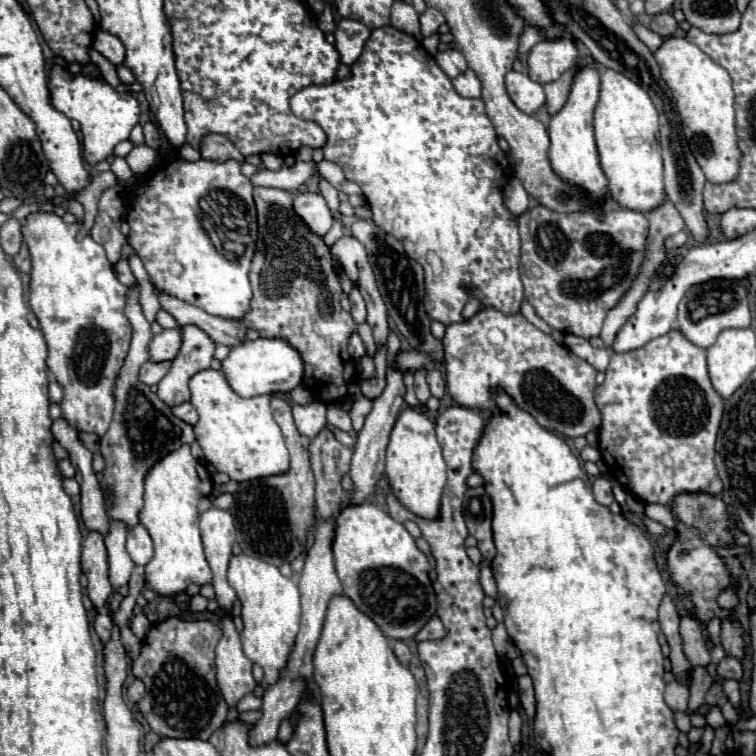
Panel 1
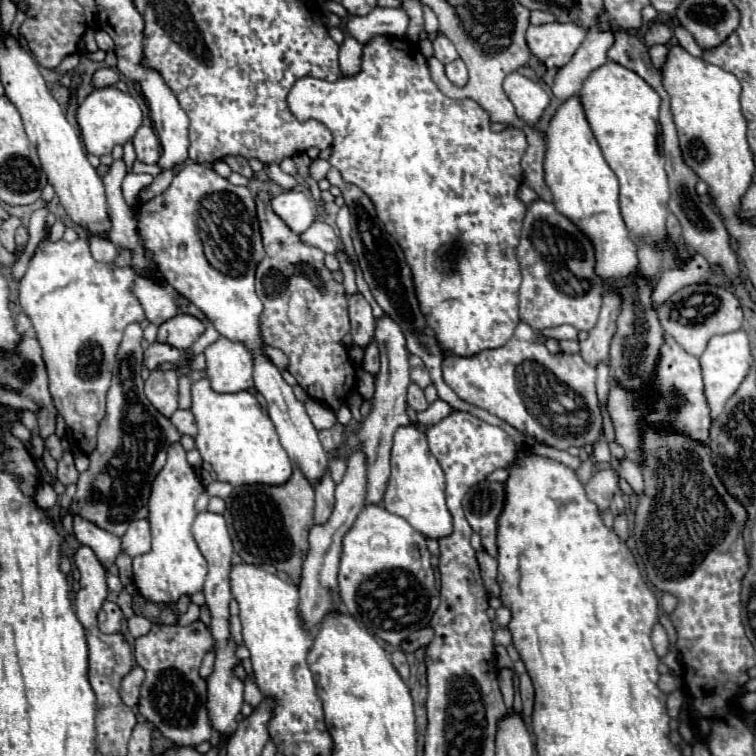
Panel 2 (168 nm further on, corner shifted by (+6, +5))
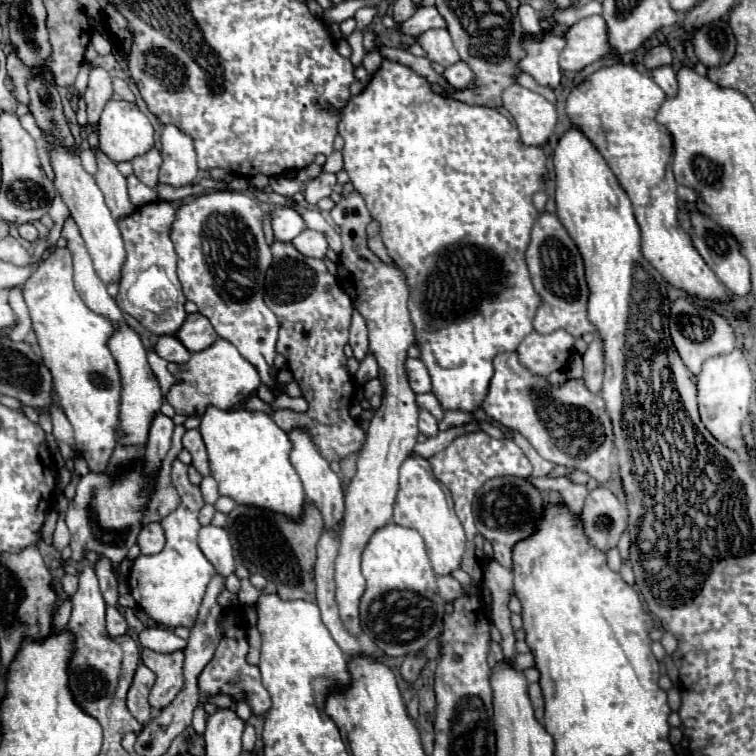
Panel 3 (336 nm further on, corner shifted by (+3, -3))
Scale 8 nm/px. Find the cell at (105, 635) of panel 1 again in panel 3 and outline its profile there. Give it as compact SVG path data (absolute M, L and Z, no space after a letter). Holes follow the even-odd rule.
M108 607L106 609L106 631L108 631L108 635L110 637L120 637L120 635L126 633L126 629L128 629L128 625L126 625L120 609L118 607Z

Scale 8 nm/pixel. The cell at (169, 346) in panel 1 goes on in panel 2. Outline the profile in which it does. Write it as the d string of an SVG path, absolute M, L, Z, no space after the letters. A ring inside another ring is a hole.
M175 315L173 319L159 325L157 341L167 343L179 351L185 351L199 339L203 331L205 331L205 325L201 325L201 321L197 321L195 317Z

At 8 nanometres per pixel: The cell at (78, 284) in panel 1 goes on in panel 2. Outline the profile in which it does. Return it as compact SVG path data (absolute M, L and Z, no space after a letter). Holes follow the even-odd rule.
M45 229L45 237L39 241L29 267L19 281L19 303L31 319L43 349L53 403L65 417L75 445L85 455L97 445L97 427L105 417L105 395L123 331L129 323L145 321L133 285L133 269L95 261L85 237L79 237L73 243L49 241L49 229Z

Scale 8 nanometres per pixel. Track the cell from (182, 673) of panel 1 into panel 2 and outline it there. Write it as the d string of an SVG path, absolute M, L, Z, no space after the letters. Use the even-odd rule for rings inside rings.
M195 621L187 627L183 625L153 625L151 631L139 639L135 639L135 661L145 671L145 681L139 697L139 713L155 725L167 739L177 745L199 745L211 737L211 721L207 715L207 681L199 675L199 667L203 663L205 653L213 647L213 639L203 621Z

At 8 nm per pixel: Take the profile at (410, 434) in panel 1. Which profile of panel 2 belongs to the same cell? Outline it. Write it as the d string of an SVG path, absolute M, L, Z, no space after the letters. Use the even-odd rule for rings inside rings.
M413 423L403 425L395 431L393 449L391 449L391 477L385 491L385 509L403 517L413 529L423 533L425 537L445 537L453 533L451 513L445 505L445 477L437 459L431 455L425 431L415 427Z

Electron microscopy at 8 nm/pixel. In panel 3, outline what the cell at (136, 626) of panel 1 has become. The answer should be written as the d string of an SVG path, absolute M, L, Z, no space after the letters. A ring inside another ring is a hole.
M163 626L144 629L140 633L140 643L142 643L142 647L148 647L156 653L174 653L174 651L182 651L186 647L184 639L174 635L172 629Z

